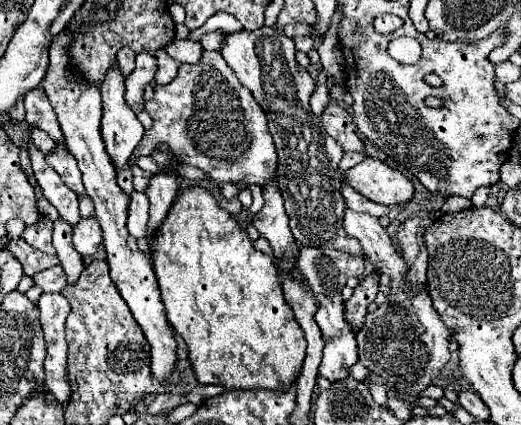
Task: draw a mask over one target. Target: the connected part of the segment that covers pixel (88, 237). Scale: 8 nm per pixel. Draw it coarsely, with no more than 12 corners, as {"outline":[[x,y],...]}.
{"outline":[[81,218],[73,228],[73,246],[93,256],[101,244],[99,222]]}

